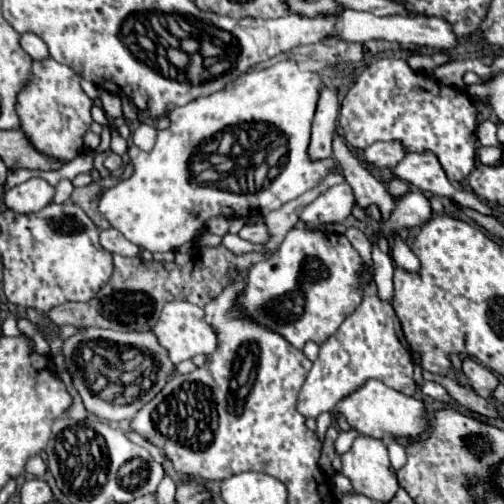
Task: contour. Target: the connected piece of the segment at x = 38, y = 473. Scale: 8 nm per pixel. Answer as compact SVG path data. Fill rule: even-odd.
M40 455L30 457L30 459L26 461L26 471L28 471L28 473L32 473L34 477L41 478L42 475L44 475L44 471L46 471L46 463L42 461L42 457L40 457Z

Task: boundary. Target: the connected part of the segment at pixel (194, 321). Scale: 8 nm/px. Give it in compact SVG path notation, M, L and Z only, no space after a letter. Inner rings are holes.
M172 301L164 307L154 333L160 341L160 345L164 345L170 351L170 359L174 365L178 365L184 359L192 359L198 353L210 355L212 351L216 351L218 347L218 339L216 339L216 331L212 331L212 327L204 321L204 311L188 301Z

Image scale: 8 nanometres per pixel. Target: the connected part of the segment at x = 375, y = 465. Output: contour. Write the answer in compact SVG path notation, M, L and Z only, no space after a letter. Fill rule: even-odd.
M360 435L354 439L350 451L342 455L342 469L340 469L350 481L356 493L362 493L374 501L388 503L396 493L398 493L398 481L396 481L396 471L390 465L388 459L388 449L380 439Z

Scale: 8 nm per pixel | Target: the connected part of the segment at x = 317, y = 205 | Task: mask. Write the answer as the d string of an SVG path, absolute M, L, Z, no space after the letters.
M344 181L330 187L310 205L306 205L300 213L300 221L304 221L310 227L342 223L352 213L352 205L354 205L354 195L350 185Z

